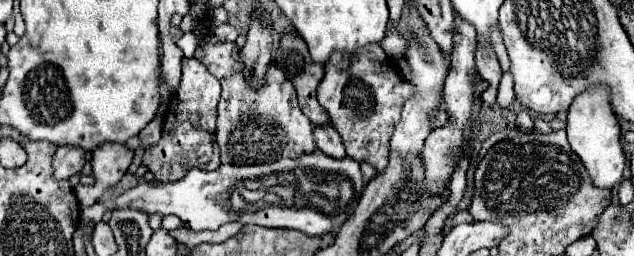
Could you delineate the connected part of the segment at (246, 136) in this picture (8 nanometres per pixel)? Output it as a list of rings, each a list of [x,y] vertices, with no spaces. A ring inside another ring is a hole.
[[[208,42],[206,46],[196,48],[194,58],[222,84],[216,132],[222,164],[268,164],[278,158],[300,158],[318,148],[312,134],[314,126],[298,108],[294,86],[280,68],[270,64],[266,88],[254,92],[254,88],[246,88],[246,80],[242,80],[242,72],[238,72],[238,48],[232,42]]]

